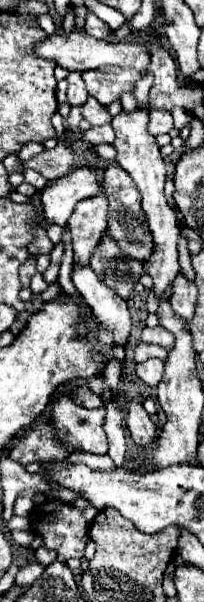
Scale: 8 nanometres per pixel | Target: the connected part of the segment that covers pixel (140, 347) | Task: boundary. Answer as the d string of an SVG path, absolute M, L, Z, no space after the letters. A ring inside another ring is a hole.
M145 342L137 344L137 348L135 348L135 362L143 362L147 358L161 358L161 360L165 360L167 358L167 350L163 350L161 346L155 346L155 344L145 344Z

